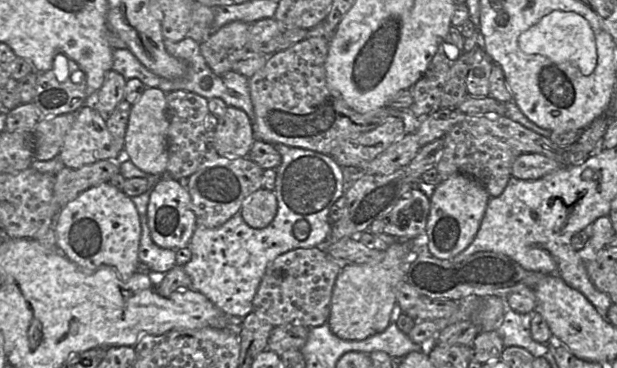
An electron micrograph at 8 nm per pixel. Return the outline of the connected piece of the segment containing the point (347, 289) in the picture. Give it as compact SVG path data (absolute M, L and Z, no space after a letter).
M396 241L383 251L381 261L345 265L336 279L332 293L331 311L327 321L331 331L343 340L364 340L383 332L394 321L397 311L396 287L401 281L405 281L407 267L417 257L410 249L409 243Z

